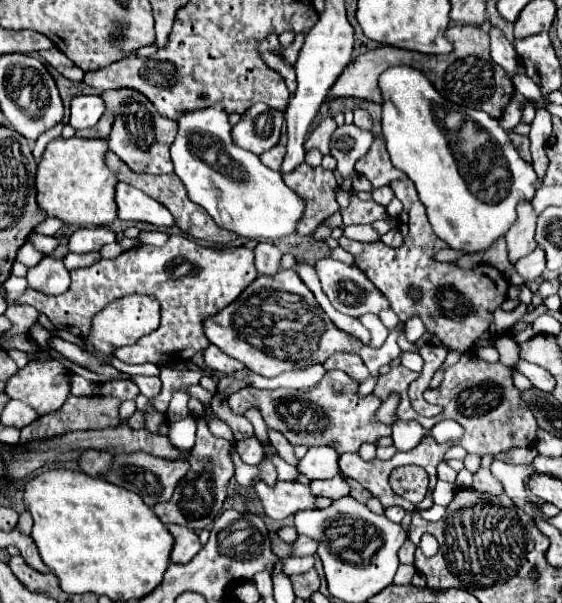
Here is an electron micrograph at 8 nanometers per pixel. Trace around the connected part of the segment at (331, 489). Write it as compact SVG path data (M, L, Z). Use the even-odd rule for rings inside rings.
M337 474L331 480L313 480L309 484L309 488L311 488L311 492L315 496L327 496L331 500L349 496L349 492L351 492L351 486L349 486L349 482L347 482L347 478L343 474Z

